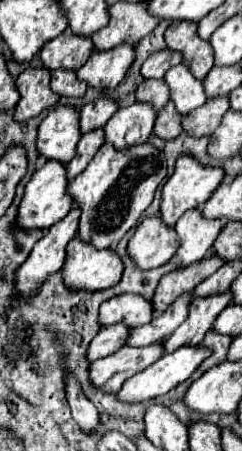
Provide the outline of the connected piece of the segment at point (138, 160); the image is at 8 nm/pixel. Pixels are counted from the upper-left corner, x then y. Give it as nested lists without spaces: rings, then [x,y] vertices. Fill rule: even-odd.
[[[103,143],[87,169],[69,183],[69,193],[83,211],[79,235],[97,249],[115,247],[151,205],[157,185],[165,179],[165,175],[167,161],[163,151],[159,151],[155,145],[141,143],[127,149],[115,149],[111,143]]]

